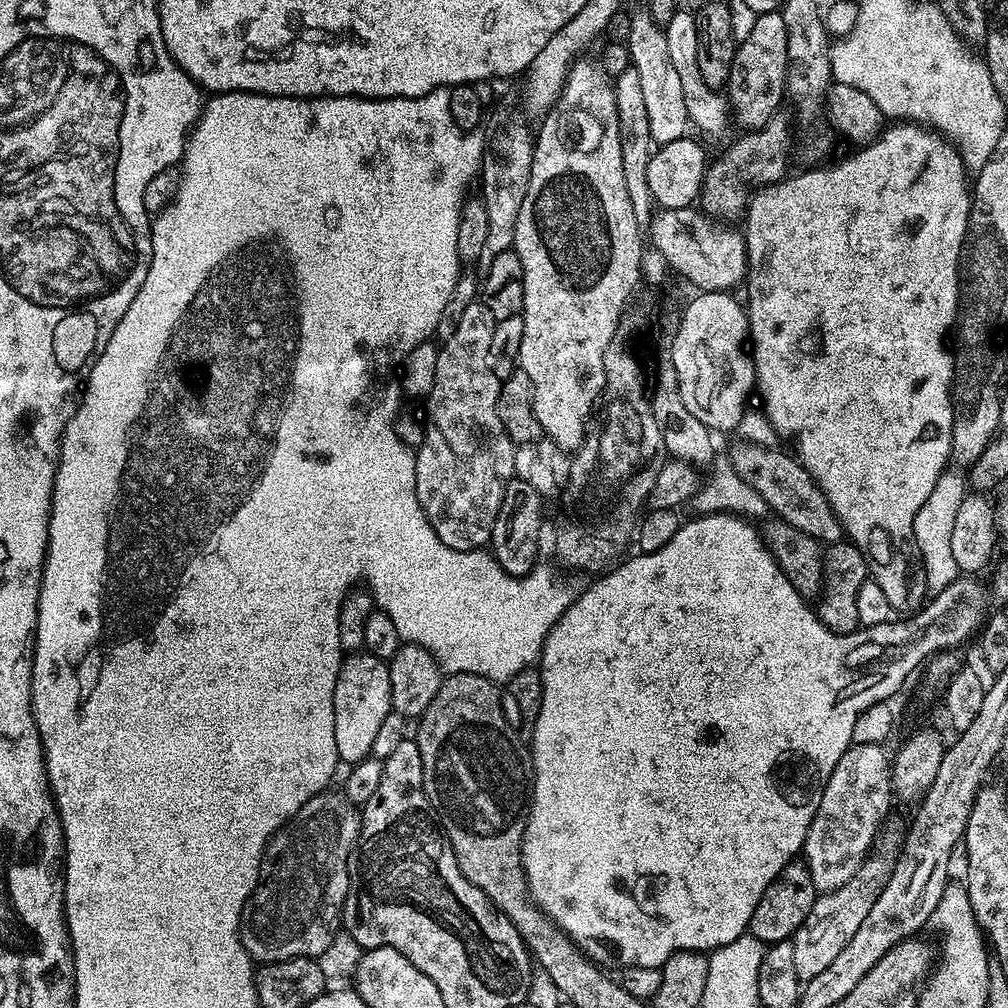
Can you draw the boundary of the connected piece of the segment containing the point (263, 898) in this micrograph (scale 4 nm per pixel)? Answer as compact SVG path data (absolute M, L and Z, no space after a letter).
M332 791L319 792L307 800L268 843L260 862L260 883L240 921L240 937L253 961L274 964L295 956L320 957L341 927L342 913L350 900L350 861L360 839L362 812L343 791Z

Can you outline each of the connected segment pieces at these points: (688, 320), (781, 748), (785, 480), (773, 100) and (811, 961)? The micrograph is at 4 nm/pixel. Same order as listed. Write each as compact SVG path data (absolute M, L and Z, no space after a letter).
M700 292L687 305L683 305L680 313L678 334L672 343L672 361L674 371L678 374L678 387L682 390L682 402L686 402L686 410L698 418L713 433L735 433L749 407L748 395L753 395L756 388L756 368L752 365L752 357L746 347L748 335L748 313L745 305L740 304L728 292Z
M730 512L697 515L693 519L685 519L680 525L678 534L674 534L674 538L670 538L670 542L666 542L666 546L662 546L662 550L636 554L633 560L625 559L623 562L617 563L611 570L597 575L593 579L596 581L581 596L579 593L573 599L572 605L562 614L562 618L558 618L558 622L546 638L544 649L540 651L538 661L538 671L542 678L542 710L538 710L536 723L530 728L530 732L532 732L530 751L534 773L532 807L528 810L528 825L524 831L524 841L520 843L520 853L526 870L528 888L538 907L569 938L576 942L601 940L604 944L613 944L614 947L620 948L620 956L624 959L625 965L637 964L638 966L660 968L675 952L703 952L707 954L713 948L721 948L726 942L734 942L734 938L743 936L748 932L748 923L762 898L762 894L766 894L766 886L770 886L770 882L774 882L774 878L778 878L781 870L801 855L806 842L806 834L810 830L810 822L814 822L818 802L822 802L826 782L830 782L830 774L834 774L834 766L838 766L838 758L842 758L842 754L846 754L846 750L853 745L854 722L858 722L860 715L870 706L883 701L881 696L878 696L876 664L868 664L868 656L874 656L874 648L860 648L860 640L847 640L839 632L831 632L820 621L813 605L802 599L798 590L794 590L794 586L790 586L790 578L786 578L786 574L780 569L771 550L765 544L761 529L755 528L756 524L751 519L742 515L733 515Z
M748 448L750 450L740 450L737 452L736 456L734 455L734 463L737 471L740 473L741 477L745 480L746 483L749 483L750 486L754 488L754 490L758 491L762 498L765 500L767 507L769 509L774 510L776 512L775 515L779 517L779 519L784 520L790 526L798 526L798 530L802 530L802 534L810 534L810 538L814 538L815 540L820 541L821 545L827 546L830 544L839 544L841 541L845 539L846 533L843 525L840 524L839 517L836 516L835 510L832 508L832 503L828 501L826 498L826 494L819 488L816 484L816 481L812 479L812 476L804 469L803 464L800 463L799 459L795 455L789 454L787 456L784 452L768 452L772 450L767 450L764 448Z
M779 11L759 13L746 39L737 43L734 62L730 66L730 78L726 85L730 97L731 111L740 119L741 129L755 130L781 111L780 103L788 92L788 47L786 46L786 22L782 22Z
M869 855L858 874L854 874L854 878L846 882L846 886L838 886L838 890L817 895L806 922L802 922L795 936L791 937L794 970L798 970L801 982L822 974L822 970L826 970L826 966L830 966L830 962L834 962L834 958L838 958L838 954L846 950L846 942L854 938L858 926L862 926L866 914L870 914L874 902L878 902L878 894L882 894L892 873L892 864L886 857L876 855Z

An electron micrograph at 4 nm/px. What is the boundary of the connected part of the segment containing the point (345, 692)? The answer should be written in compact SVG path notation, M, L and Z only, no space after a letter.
M365 652L347 655L341 661L334 692L334 738L343 763L355 764L371 755L375 735L390 711L393 706L388 664Z

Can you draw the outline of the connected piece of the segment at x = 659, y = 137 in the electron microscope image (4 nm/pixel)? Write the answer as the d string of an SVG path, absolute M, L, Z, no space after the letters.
M647 11L632 16L632 29L626 43L629 50L631 67L638 72L646 102L650 134L657 145L687 137L690 121L686 110L686 98L682 98L682 82L678 78L674 65L670 62L670 53L666 46L666 34Z

